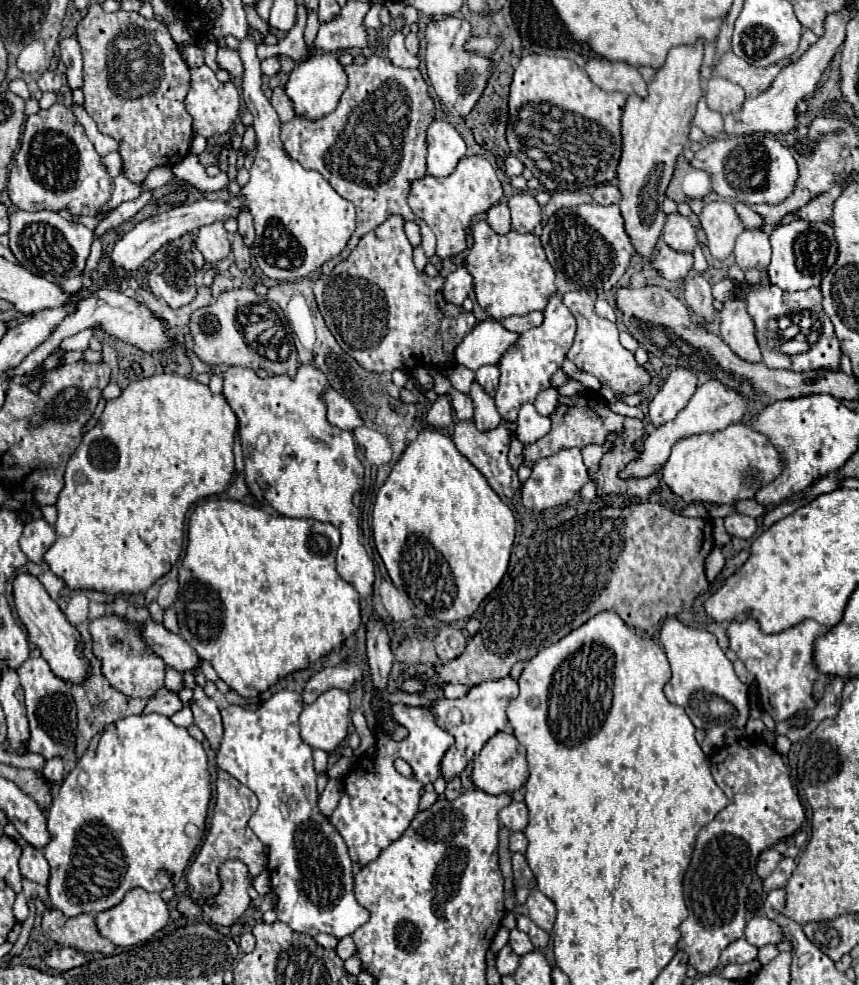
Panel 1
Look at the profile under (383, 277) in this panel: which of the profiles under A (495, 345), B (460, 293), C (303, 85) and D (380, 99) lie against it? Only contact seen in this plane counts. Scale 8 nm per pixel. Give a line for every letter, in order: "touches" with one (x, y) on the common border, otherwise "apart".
A: touches (460, 341)
B: touches (444, 296)
C: apart
D: touches (368, 233)

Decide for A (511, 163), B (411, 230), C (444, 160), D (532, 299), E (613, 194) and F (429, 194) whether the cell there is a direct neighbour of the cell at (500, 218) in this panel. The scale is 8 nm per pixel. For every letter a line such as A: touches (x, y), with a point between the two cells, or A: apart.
A: apart
B: apart
C: apart
D: touches (496, 231)
E: apart
F: touches (494, 204)

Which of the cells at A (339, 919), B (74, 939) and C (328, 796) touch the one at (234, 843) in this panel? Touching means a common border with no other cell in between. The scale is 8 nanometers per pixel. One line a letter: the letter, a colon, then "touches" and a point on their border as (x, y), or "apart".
A: touches (252, 814)
B: apart
C: apart

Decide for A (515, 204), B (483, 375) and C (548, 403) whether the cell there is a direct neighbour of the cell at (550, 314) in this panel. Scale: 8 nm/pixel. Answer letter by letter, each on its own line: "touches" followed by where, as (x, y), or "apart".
A: apart
B: touches (497, 380)
C: touches (538, 392)

